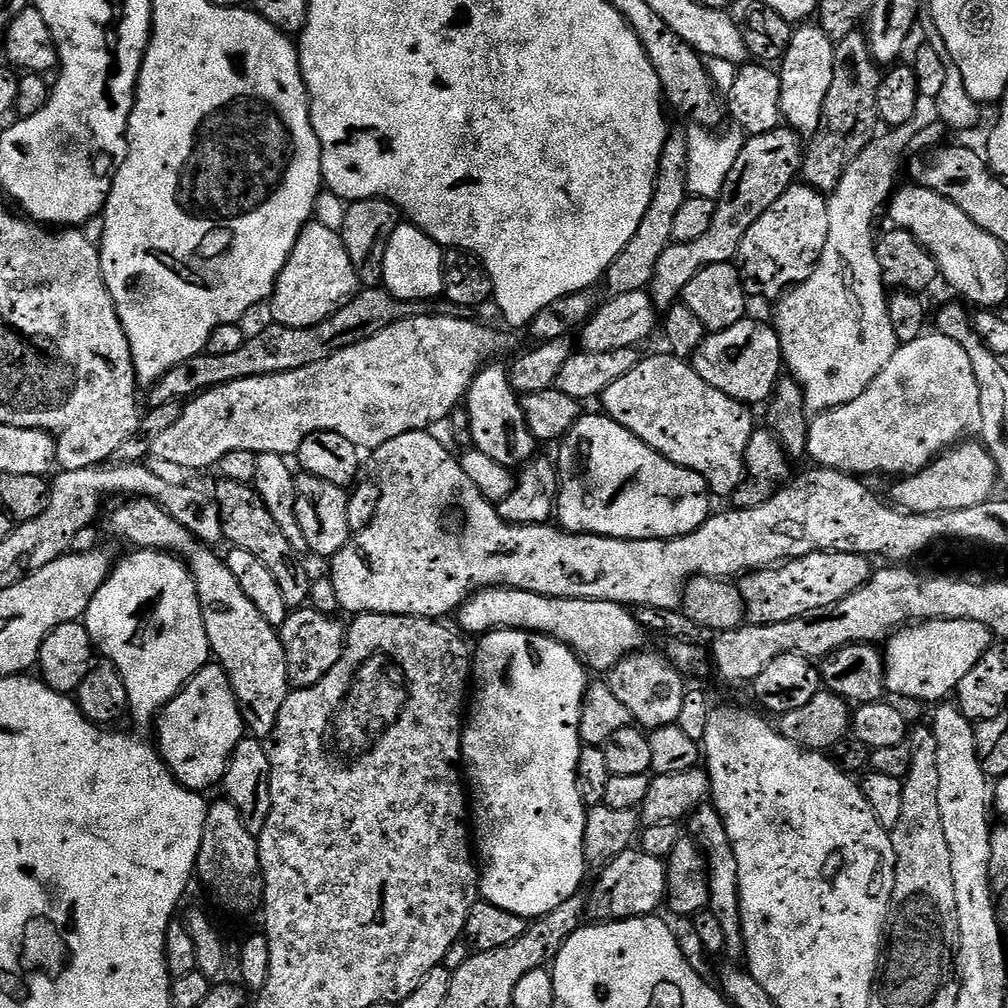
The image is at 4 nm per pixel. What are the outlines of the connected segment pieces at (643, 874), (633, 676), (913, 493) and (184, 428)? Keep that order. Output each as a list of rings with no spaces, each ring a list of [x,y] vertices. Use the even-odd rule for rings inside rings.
[[[639,850],[623,852],[612,863],[599,869],[600,877],[592,888],[592,897],[586,900],[586,912],[593,921],[607,922],[609,920],[628,920],[631,916],[651,916],[657,911],[656,907],[663,905],[668,891],[668,865],[658,858],[650,858],[650,854]]]
[[[648,651],[632,652],[626,658],[619,660],[606,676],[606,682],[610,686],[610,690],[614,690],[614,695],[626,705],[626,710],[630,710],[633,721],[644,730],[661,728],[662,726],[670,726],[677,723],[682,712],[682,698],[686,691],[686,685],[684,685],[685,677],[680,669],[668,659],[667,655],[660,653],[659,656],[656,652]]]
[[[957,443],[927,464],[920,472],[897,479],[892,488],[890,500],[901,512],[914,514],[938,514],[950,510],[966,510],[966,506],[978,506],[993,499],[995,488],[998,488],[996,463],[984,445]]]
[[[459,314],[450,316],[419,316],[409,320],[400,320],[394,326],[382,330],[374,338],[358,342],[346,350],[334,353],[330,358],[322,362],[314,362],[314,366],[302,366],[302,370],[290,370],[282,374],[270,374],[269,376],[255,376],[254,378],[242,378],[229,384],[223,384],[217,388],[210,389],[209,392],[202,392],[199,396],[193,396],[191,400],[184,404],[184,413],[178,418],[178,422],[171,424],[158,438],[154,438],[152,443],[151,455],[157,456],[169,462],[174,462],[177,466],[186,466],[193,470],[199,468],[208,468],[219,465],[222,457],[230,454],[230,450],[250,450],[257,454],[265,452],[266,454],[278,454],[279,456],[291,457],[302,446],[302,442],[315,432],[333,432],[342,434],[342,438],[350,438],[357,448],[361,450],[375,450],[390,438],[398,438],[398,434],[407,432],[419,432],[427,429],[428,424],[436,424],[439,420],[447,421],[455,408],[461,407],[462,401],[467,397],[468,387],[472,384],[472,379],[480,373],[481,368],[485,367],[493,358],[504,348],[504,340],[492,328],[487,328],[484,324],[475,324],[472,320],[463,320]]]

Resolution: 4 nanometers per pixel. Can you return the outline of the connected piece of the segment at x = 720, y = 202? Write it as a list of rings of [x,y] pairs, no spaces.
[[[787,126],[770,130],[766,134],[748,136],[742,150],[738,154],[738,162],[726,174],[726,182],[722,186],[716,200],[714,222],[710,222],[710,230],[697,238],[695,242],[675,242],[658,258],[658,266],[654,266],[654,278],[647,286],[647,293],[652,297],[657,309],[667,310],[681,299],[686,282],[711,264],[731,264],[736,259],[736,251],[746,235],[746,230],[758,222],[758,218],[786,190],[797,183],[804,163],[804,148],[801,137]]]

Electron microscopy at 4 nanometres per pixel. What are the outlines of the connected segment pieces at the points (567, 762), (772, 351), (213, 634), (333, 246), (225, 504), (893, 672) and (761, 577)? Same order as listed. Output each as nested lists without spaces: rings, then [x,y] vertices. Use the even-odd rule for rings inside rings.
[[[501,628],[498,632],[489,632],[479,637],[477,646],[474,648],[474,696],[476,692],[476,717],[473,718],[472,724],[465,723],[462,728],[460,737],[460,750],[462,753],[462,764],[466,769],[466,784],[470,789],[470,828],[474,833],[474,848],[478,853],[478,871],[480,873],[480,896],[487,903],[498,906],[498,910],[510,910],[510,914],[518,914],[526,921],[533,921],[538,916],[550,914],[550,910],[554,910],[554,906],[562,906],[562,902],[566,902],[566,898],[577,895],[581,891],[580,883],[584,880],[584,868],[586,869],[586,861],[584,859],[584,830],[586,818],[588,817],[586,806],[582,802],[582,798],[578,794],[578,786],[576,785],[576,766],[580,757],[580,710],[584,701],[584,691],[587,690],[590,683],[589,673],[586,671],[586,665],[568,645],[560,640],[555,640],[553,636],[541,636],[538,632],[519,632],[513,628]]]
[[[745,318],[726,330],[705,335],[698,350],[690,357],[690,363],[703,380],[714,386],[714,390],[722,390],[722,394],[740,404],[763,405],[782,375],[780,339],[771,323],[759,324]]]
[[[137,496],[125,499],[108,516],[112,532],[120,540],[132,544],[136,550],[171,552],[184,561],[196,583],[198,606],[202,610],[202,622],[206,626],[206,638],[212,647],[215,663],[230,678],[234,698],[240,707],[245,729],[253,737],[271,737],[278,720],[278,710],[286,702],[290,691],[286,674],[286,650],[282,650],[280,633],[262,618],[254,602],[246,598],[242,586],[230,574],[230,566],[223,555],[216,553],[211,544],[203,544],[190,534],[182,522],[174,522],[158,502],[150,502]]]
[[[318,220],[310,222],[300,232],[282,274],[276,279],[275,290],[269,296],[271,321],[287,328],[318,326],[318,322],[342,310],[342,306],[355,298],[361,288],[360,279],[346,253],[339,231]]]
[[[223,478],[217,481],[214,499],[222,518],[224,540],[233,548],[241,548],[249,554],[254,554],[254,558],[258,558],[258,562],[262,562],[262,566],[270,570],[290,610],[305,607],[309,603],[311,594],[309,577],[304,577],[304,572],[300,569],[299,562],[296,561],[299,560],[298,553],[290,546],[286,534],[282,534],[278,522],[274,522],[270,510],[266,510],[266,502],[262,502],[262,498],[251,484],[230,482]]]
[[[925,620],[905,626],[889,635],[882,648],[884,686],[889,693],[908,700],[944,702],[955,693],[957,685],[993,647],[994,637],[986,626],[969,620]]]
[[[815,552],[800,556],[796,560],[785,560],[783,564],[777,564],[771,568],[762,568],[759,572],[749,572],[738,580],[747,619],[752,624],[773,624],[834,606],[842,602],[842,598],[854,594],[854,590],[858,590],[868,581],[868,577],[874,571],[873,565],[868,564],[871,564],[869,557],[859,556],[853,552]]]

